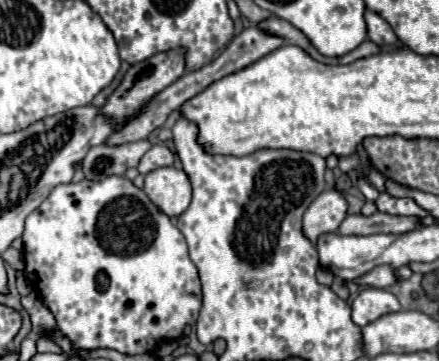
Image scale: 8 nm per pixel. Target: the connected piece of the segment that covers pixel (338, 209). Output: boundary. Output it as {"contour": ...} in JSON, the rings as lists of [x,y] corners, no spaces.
{"contour":[[[335,189],[323,191],[303,215],[303,233],[315,245],[325,233],[335,233],[347,215],[347,201]]]}

